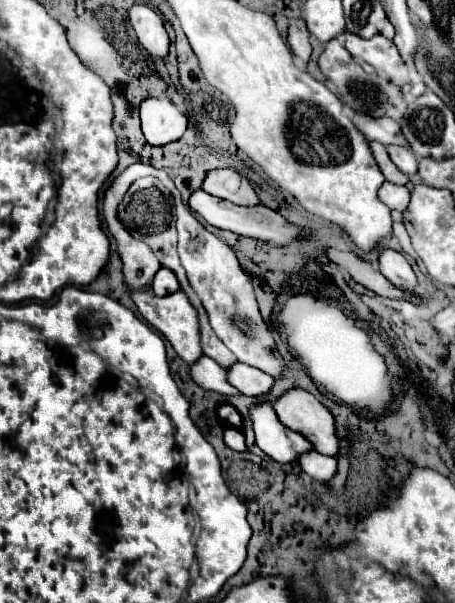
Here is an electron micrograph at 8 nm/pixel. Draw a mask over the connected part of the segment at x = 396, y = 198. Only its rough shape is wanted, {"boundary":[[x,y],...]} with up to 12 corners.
{"boundary":[[384,182],[378,198],[392,210],[406,210],[410,192],[406,186]]}

